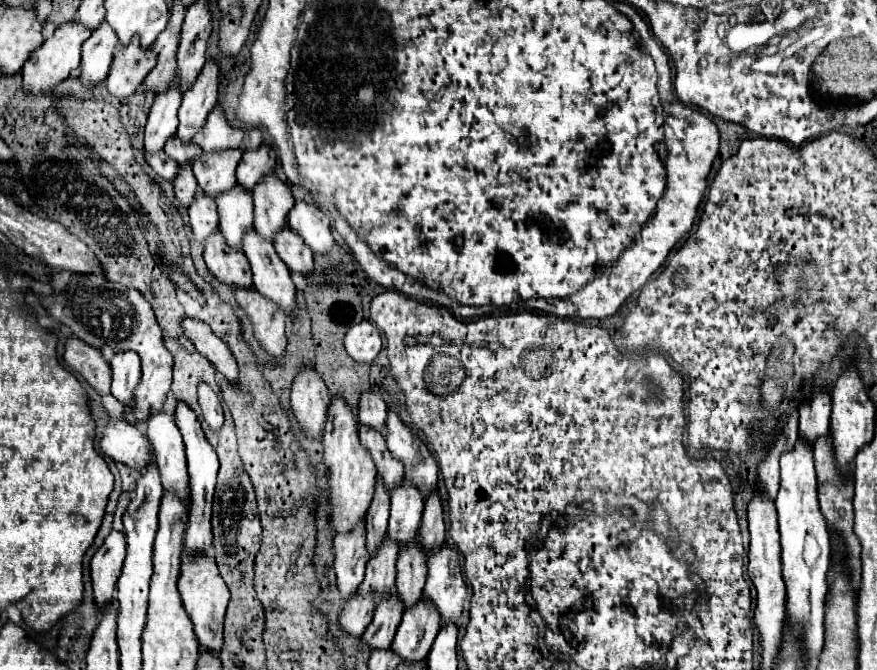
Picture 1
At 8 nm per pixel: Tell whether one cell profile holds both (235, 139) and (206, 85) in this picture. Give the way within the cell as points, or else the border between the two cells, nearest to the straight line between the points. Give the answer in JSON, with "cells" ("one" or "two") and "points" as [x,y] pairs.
{"cells":"two","points":[[193,142],[193,138],[206,126],[210,111],[215,109],[217,104]]}

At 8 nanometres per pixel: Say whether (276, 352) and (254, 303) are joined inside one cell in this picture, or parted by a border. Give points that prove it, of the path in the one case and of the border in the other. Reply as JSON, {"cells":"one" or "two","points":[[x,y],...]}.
{"cells":"one","points":[[261,329]]}

